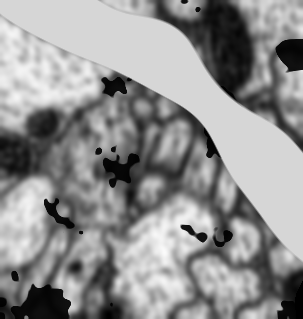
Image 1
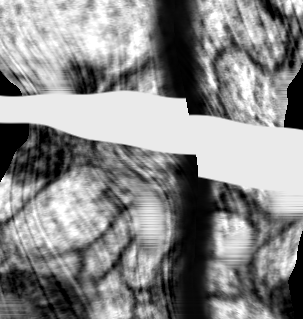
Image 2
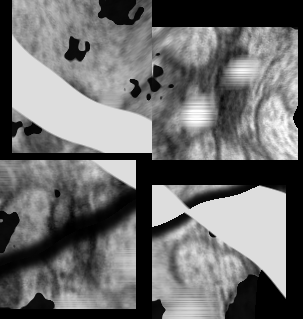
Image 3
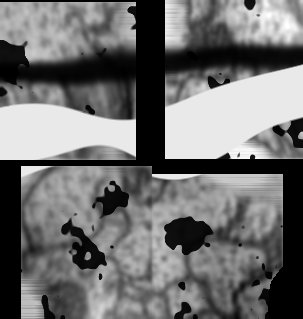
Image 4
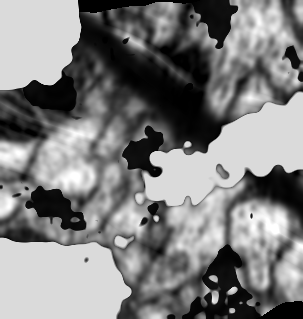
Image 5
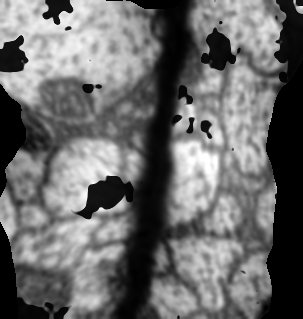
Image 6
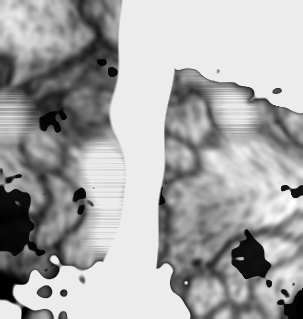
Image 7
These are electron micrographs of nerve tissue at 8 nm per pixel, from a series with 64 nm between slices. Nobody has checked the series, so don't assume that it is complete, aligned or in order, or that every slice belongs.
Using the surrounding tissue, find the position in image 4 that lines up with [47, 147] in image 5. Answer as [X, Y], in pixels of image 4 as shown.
[53, 176]

